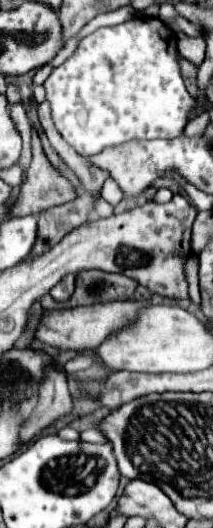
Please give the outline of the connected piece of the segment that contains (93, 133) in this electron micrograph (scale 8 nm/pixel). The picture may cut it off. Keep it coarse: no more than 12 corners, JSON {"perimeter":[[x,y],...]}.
{"perimeter":[[95,30],[45,80],[81,156],[177,138],[195,100],[177,38]]}

